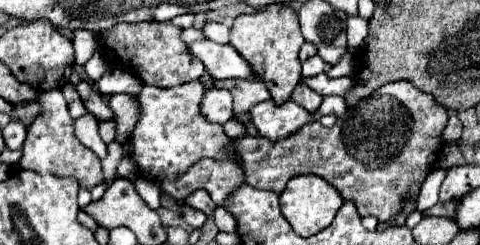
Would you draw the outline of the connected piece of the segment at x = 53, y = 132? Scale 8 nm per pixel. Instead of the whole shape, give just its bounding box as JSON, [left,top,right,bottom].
[18,91,102,189]

